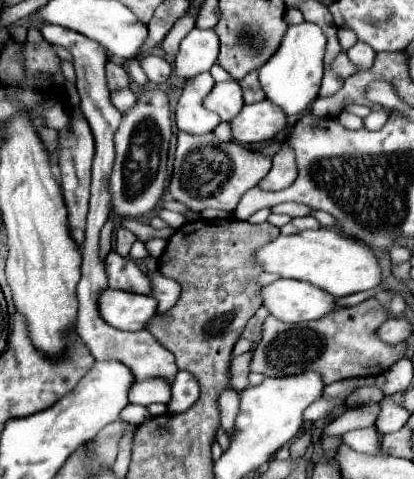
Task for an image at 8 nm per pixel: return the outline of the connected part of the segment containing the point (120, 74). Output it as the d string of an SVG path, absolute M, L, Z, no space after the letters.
M107 61L105 65L105 71L107 71L107 81L109 81L109 89L121 89L121 87L129 87L129 75L127 71L113 63L113 61Z

